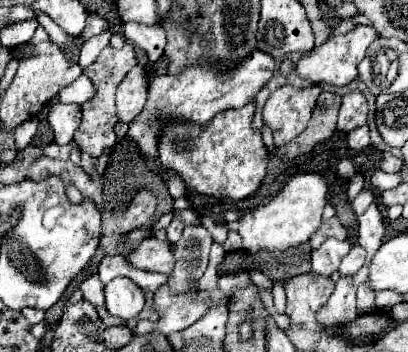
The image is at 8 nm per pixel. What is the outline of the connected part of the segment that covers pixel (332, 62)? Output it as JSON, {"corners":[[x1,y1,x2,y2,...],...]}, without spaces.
{"corners":[[357,26,349,34,337,34,331,36,327,42,321,46,315,46,309,54,303,54,299,62,295,64,295,72,309,80,311,84,331,84,331,86,347,86,351,80,357,78,357,64,363,60,365,50,369,44,377,38,379,34,375,32,373,26]]}

